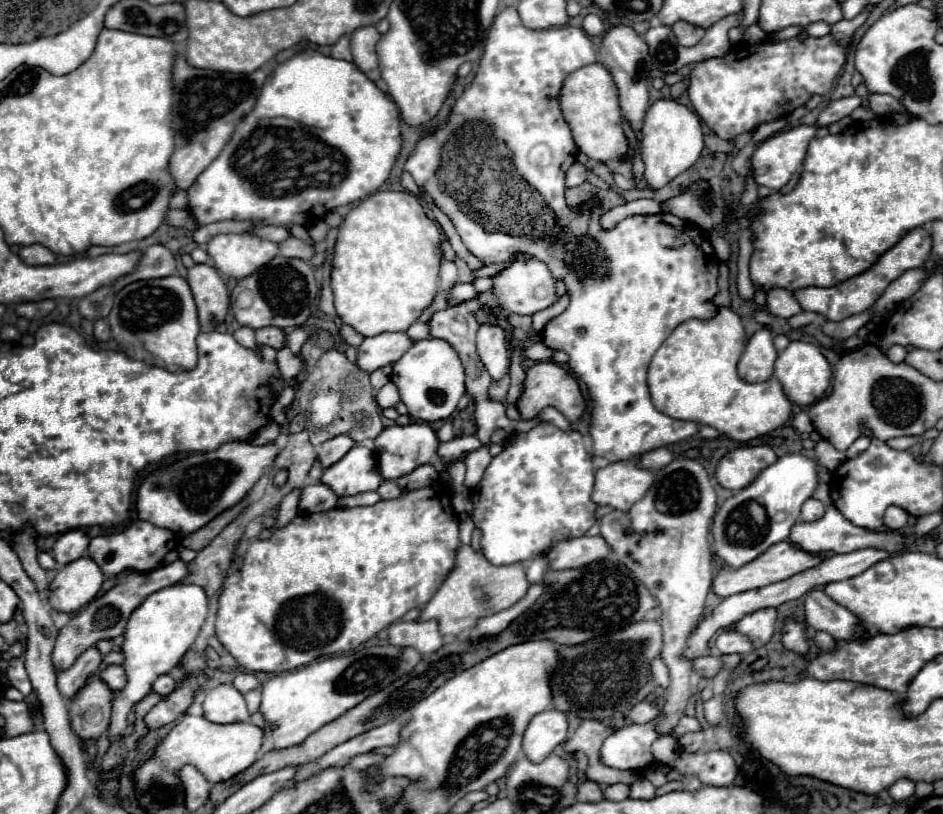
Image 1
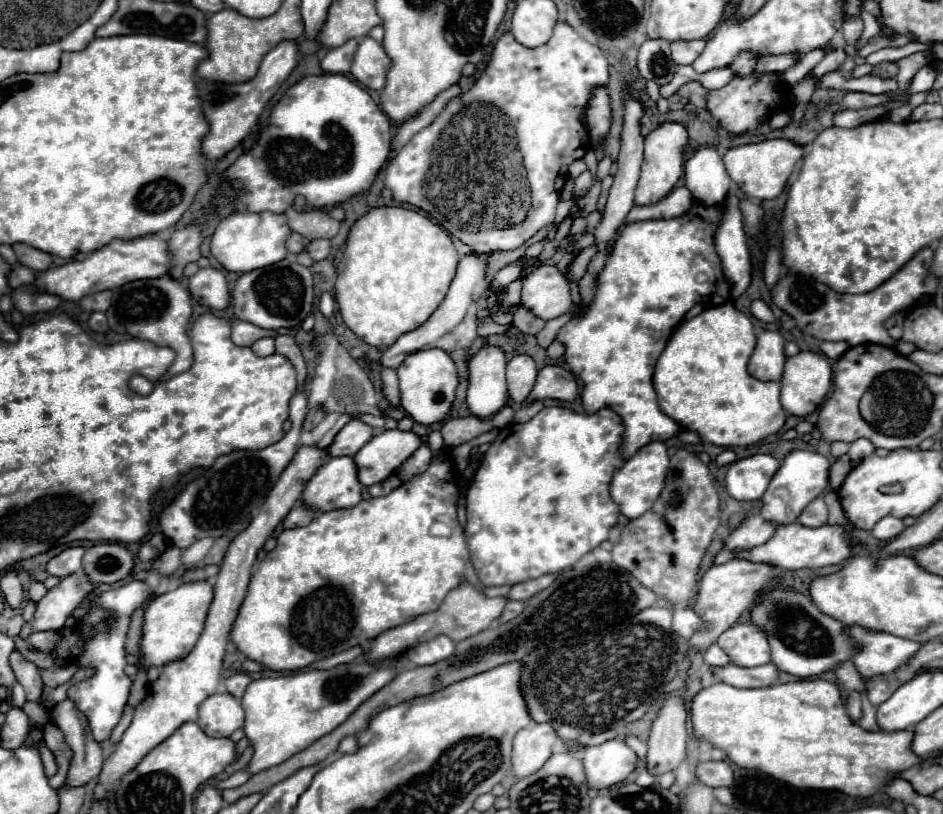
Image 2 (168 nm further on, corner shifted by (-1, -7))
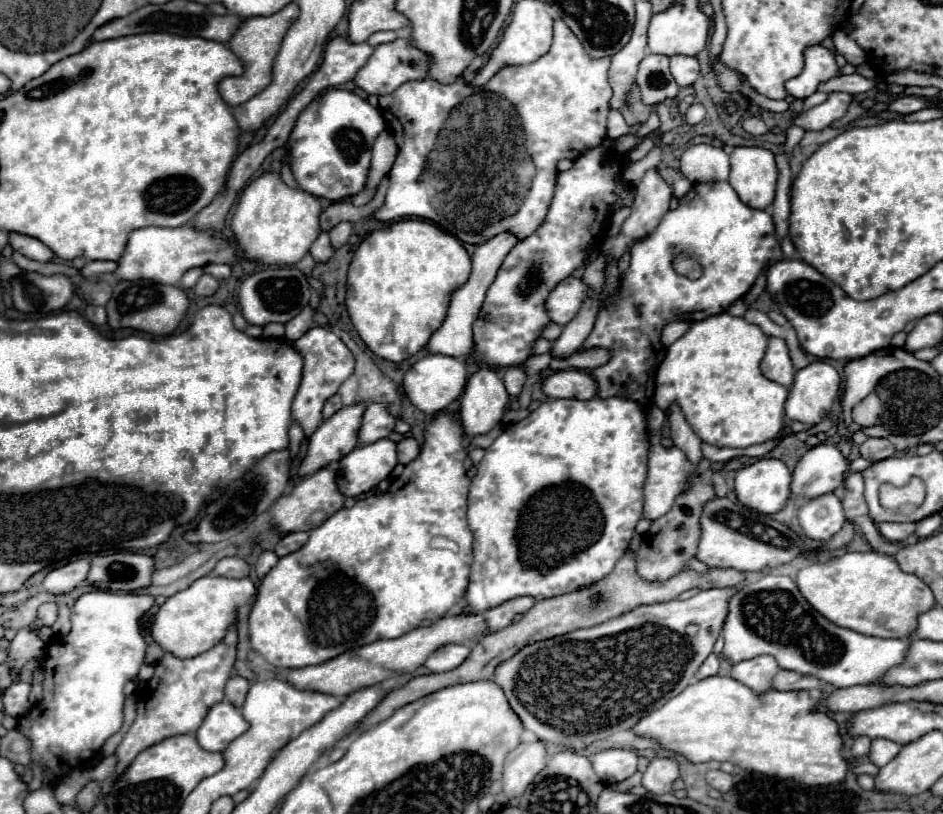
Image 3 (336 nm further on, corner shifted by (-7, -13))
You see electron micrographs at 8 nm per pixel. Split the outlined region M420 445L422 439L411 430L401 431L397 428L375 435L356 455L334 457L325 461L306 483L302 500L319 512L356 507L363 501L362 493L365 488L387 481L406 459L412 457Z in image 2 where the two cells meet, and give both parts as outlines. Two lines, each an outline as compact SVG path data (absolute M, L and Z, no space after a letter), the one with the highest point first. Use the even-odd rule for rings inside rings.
M391 429L375 435L353 455L358 479L365 488L387 481L422 445L422 439L411 430Z
M353 456L334 457L306 483L302 500L319 512L345 509L363 501L364 489Z

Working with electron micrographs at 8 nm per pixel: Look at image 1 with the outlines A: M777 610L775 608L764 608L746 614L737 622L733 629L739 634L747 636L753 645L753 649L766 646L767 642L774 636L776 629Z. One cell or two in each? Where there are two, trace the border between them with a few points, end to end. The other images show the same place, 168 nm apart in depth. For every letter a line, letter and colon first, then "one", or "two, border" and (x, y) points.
A: one

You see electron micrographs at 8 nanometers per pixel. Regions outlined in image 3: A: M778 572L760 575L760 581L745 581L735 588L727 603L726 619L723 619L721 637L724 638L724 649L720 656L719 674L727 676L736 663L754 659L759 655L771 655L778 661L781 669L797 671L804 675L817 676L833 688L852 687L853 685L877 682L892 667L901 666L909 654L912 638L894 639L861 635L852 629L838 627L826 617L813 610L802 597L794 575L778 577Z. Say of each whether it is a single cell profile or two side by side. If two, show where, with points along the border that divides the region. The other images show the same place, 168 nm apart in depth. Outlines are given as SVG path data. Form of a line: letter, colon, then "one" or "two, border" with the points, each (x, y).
A: one

